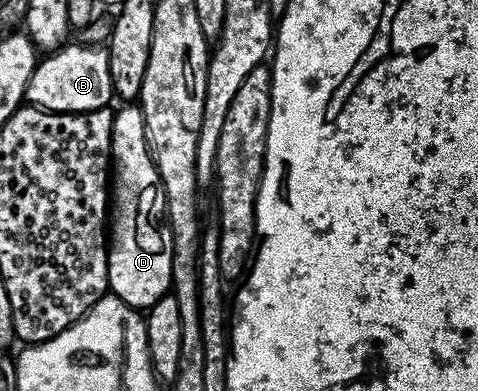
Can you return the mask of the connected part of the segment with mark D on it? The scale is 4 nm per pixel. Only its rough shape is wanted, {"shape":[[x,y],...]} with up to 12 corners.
{"shape":[[140,105],[113,115],[109,290],[170,293],[173,239]]}

